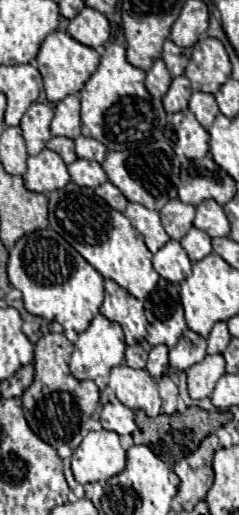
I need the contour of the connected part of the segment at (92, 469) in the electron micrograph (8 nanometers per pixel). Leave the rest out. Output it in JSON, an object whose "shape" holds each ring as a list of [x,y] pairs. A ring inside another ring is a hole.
{"shape":[[[91,431],[71,457],[71,469],[77,483],[107,481],[125,469],[125,449],[113,431]]]}

